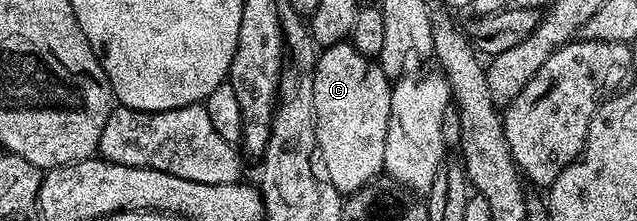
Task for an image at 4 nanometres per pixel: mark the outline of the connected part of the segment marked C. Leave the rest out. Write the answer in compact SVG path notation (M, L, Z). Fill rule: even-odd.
M351 42L331 44L320 49L317 65L313 68L313 110L317 117L317 146L319 149L319 160L325 163L323 167L324 175L329 183L334 184L338 192L342 194L352 194L371 180L376 180L382 175L385 163L383 162L383 150L387 142L387 126L389 125L389 115L391 114L391 77L382 70L380 63L376 59L364 56Z

